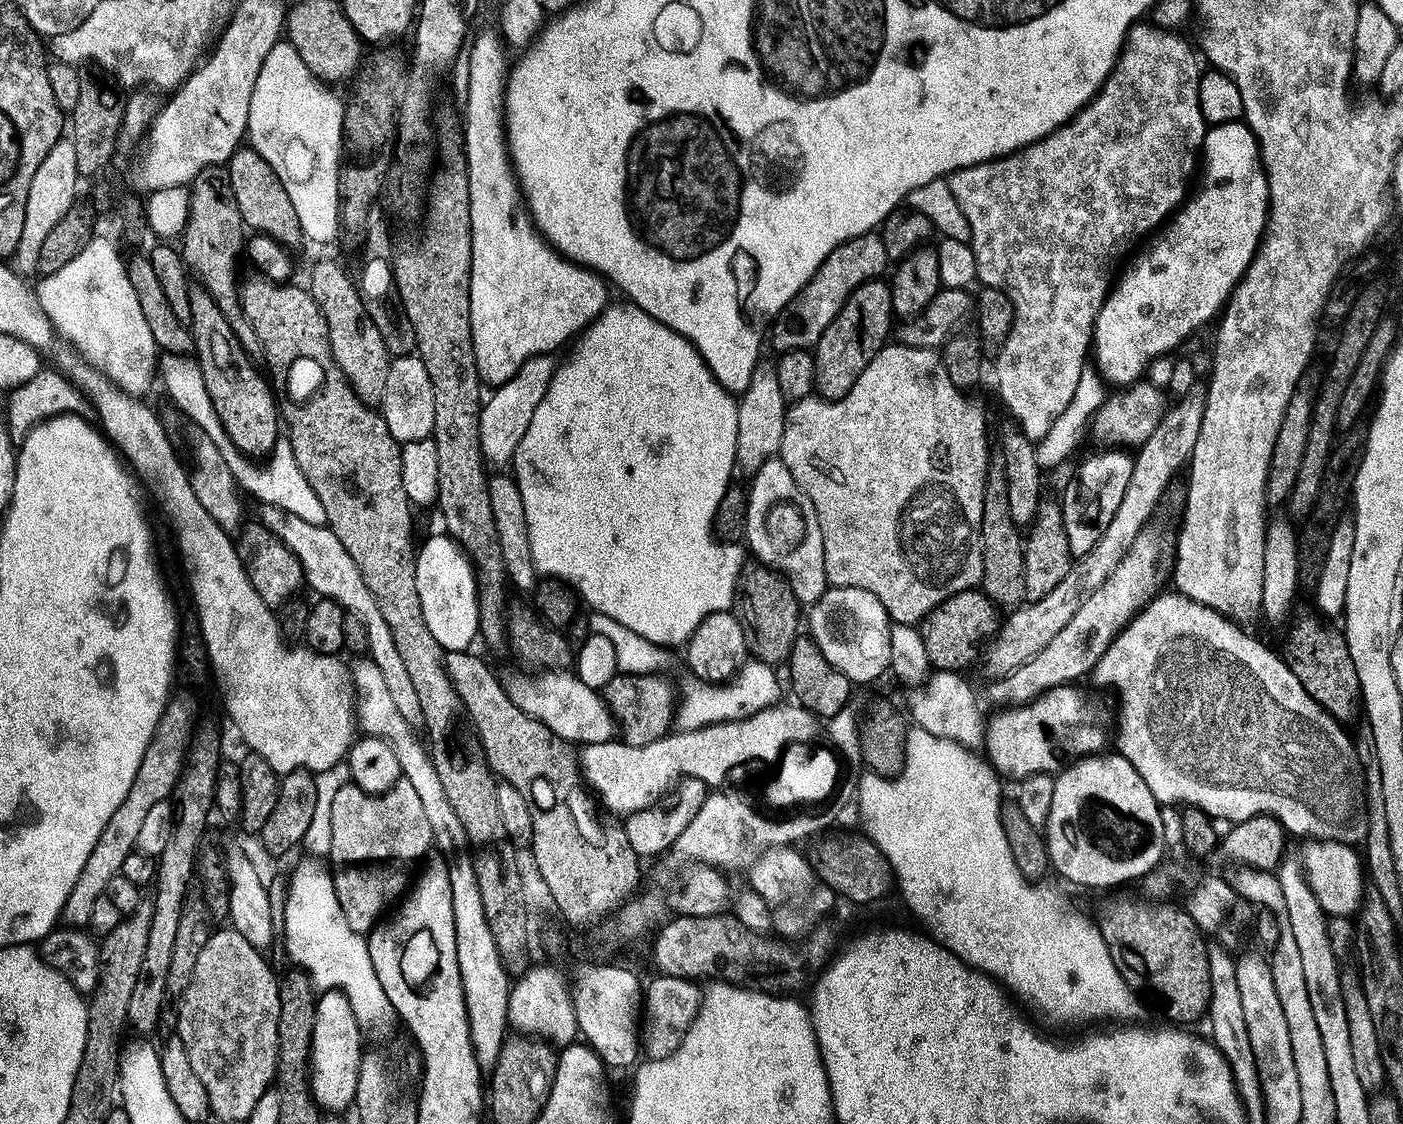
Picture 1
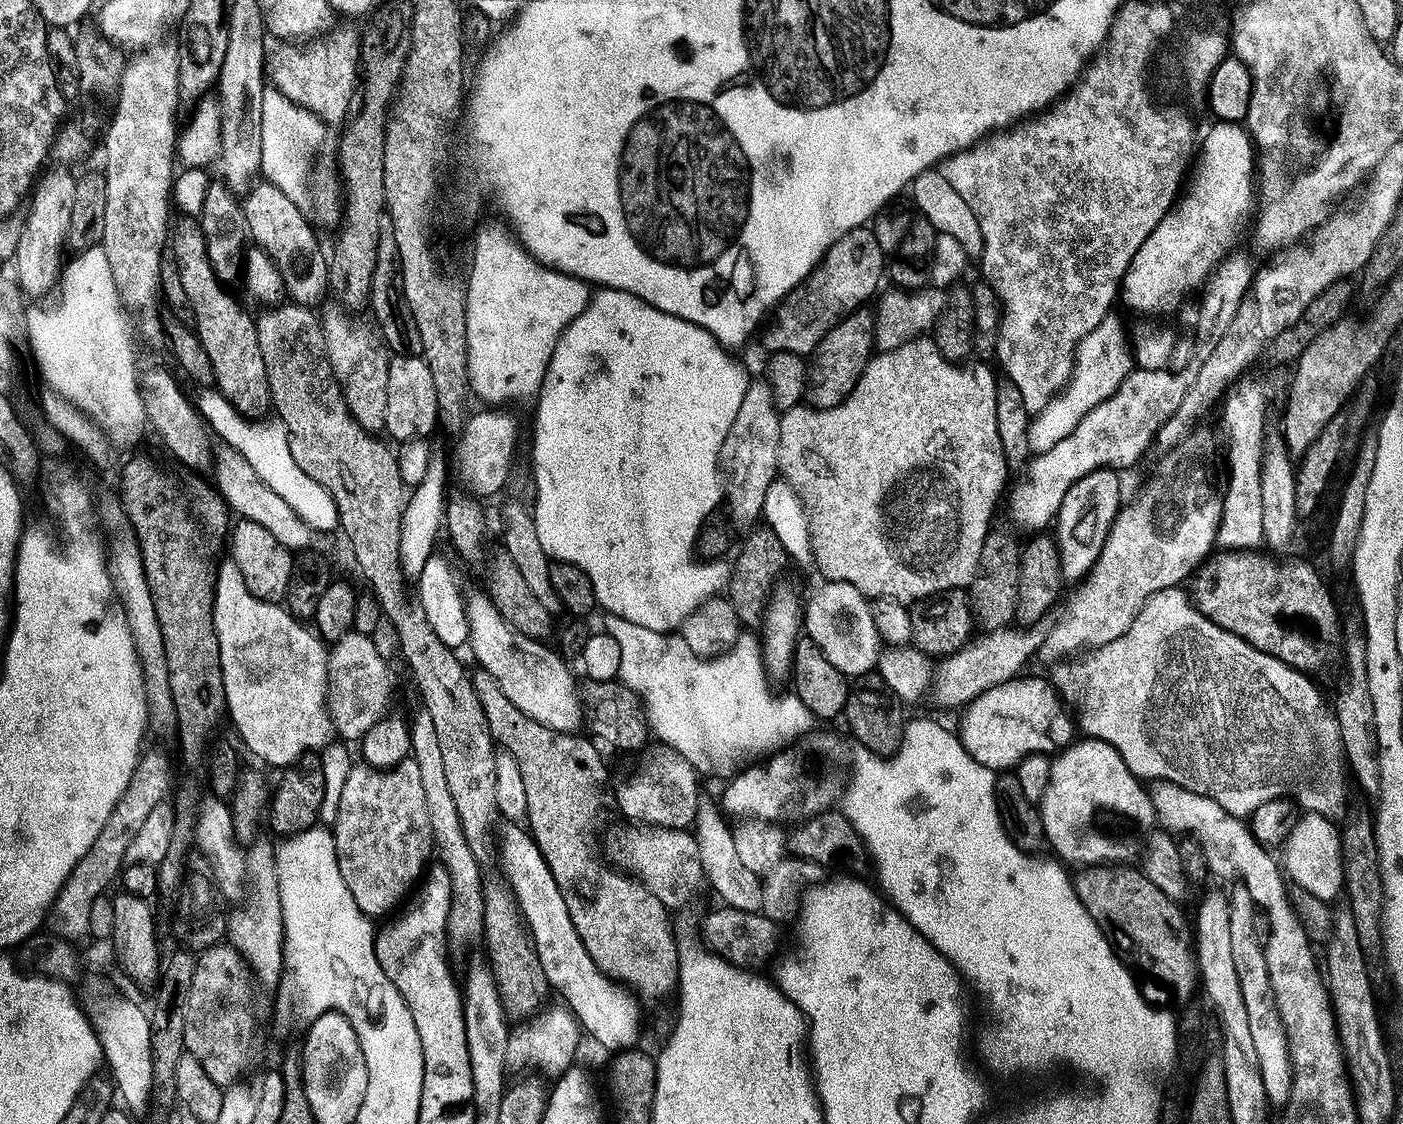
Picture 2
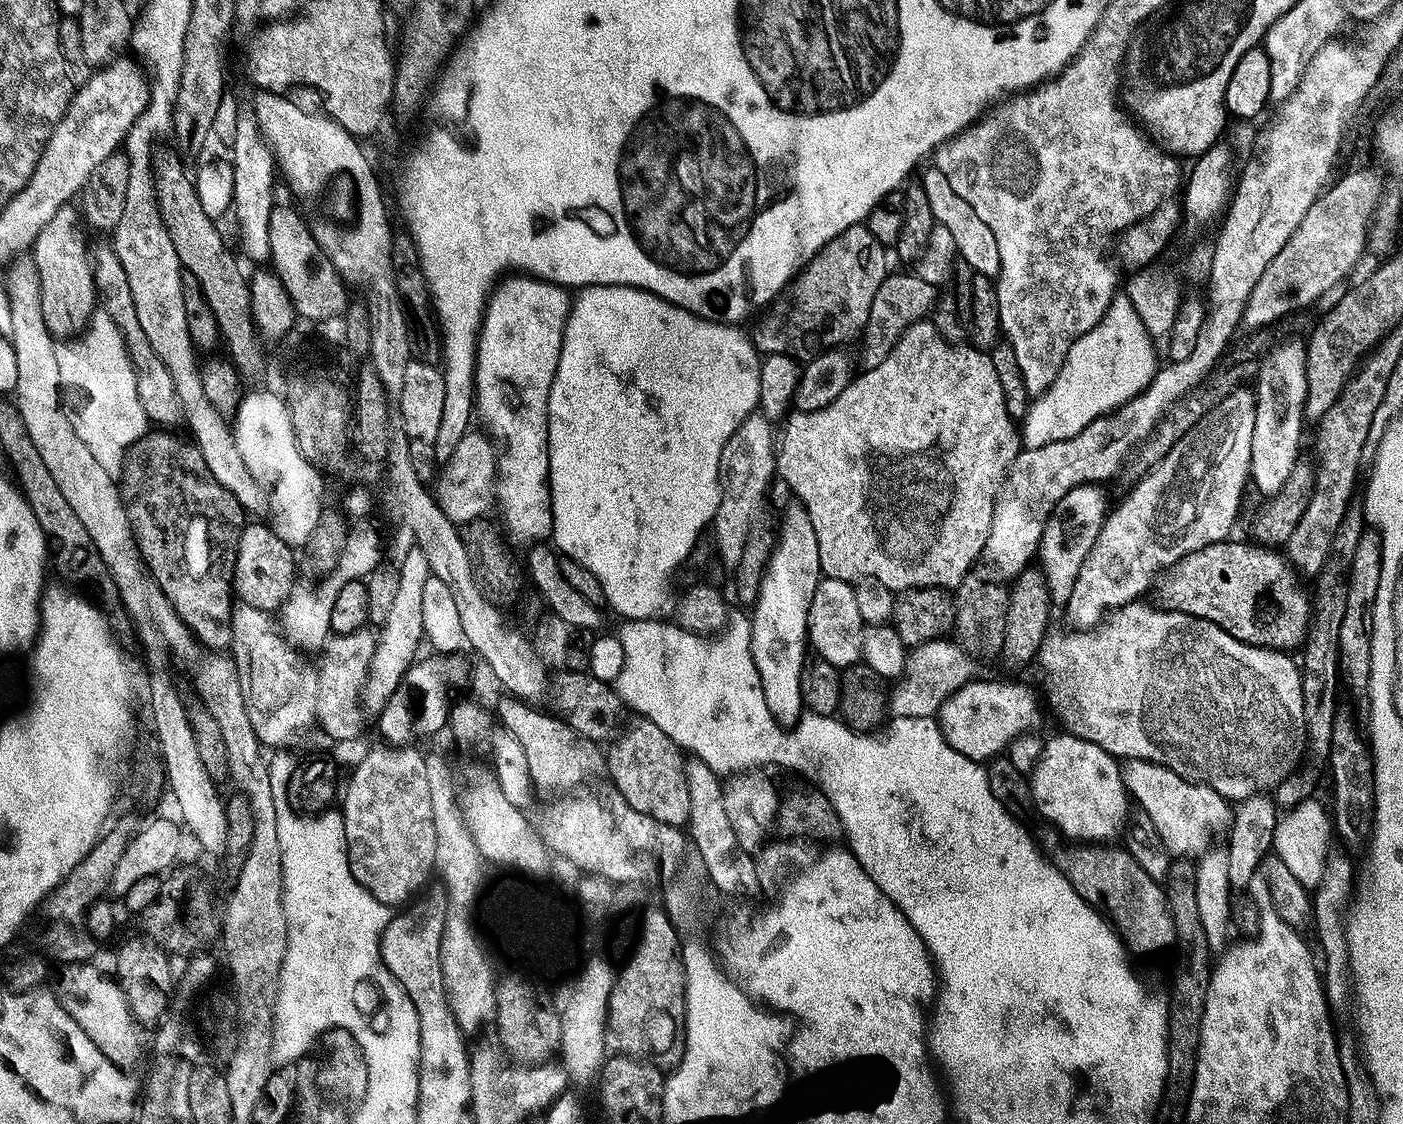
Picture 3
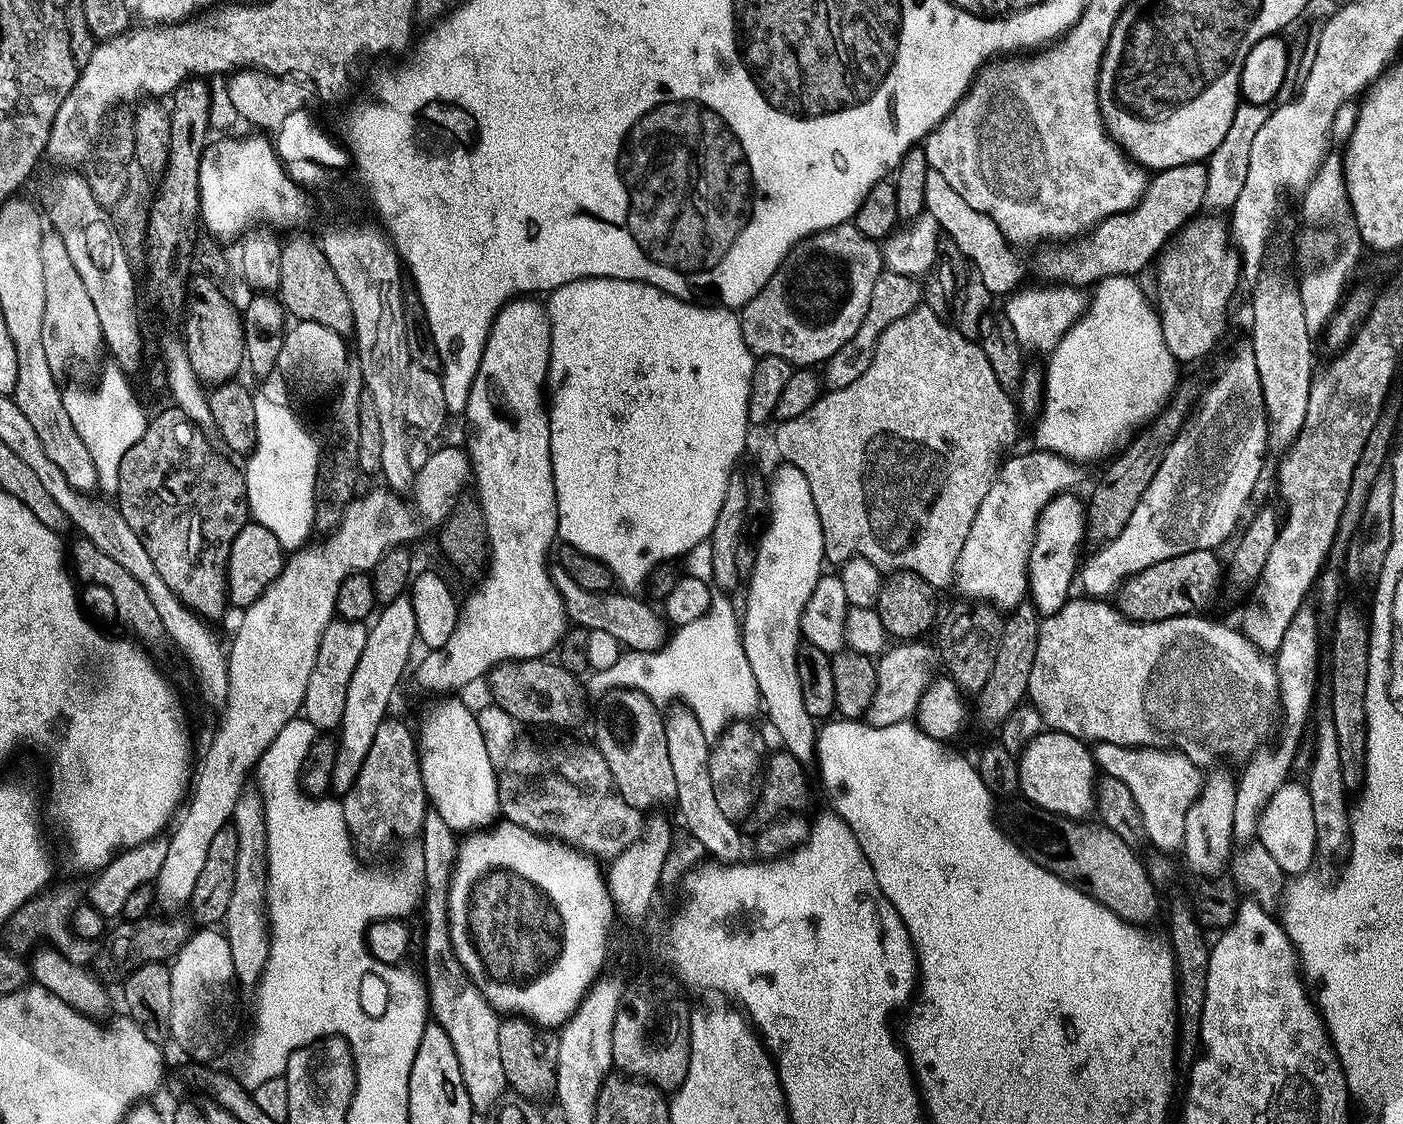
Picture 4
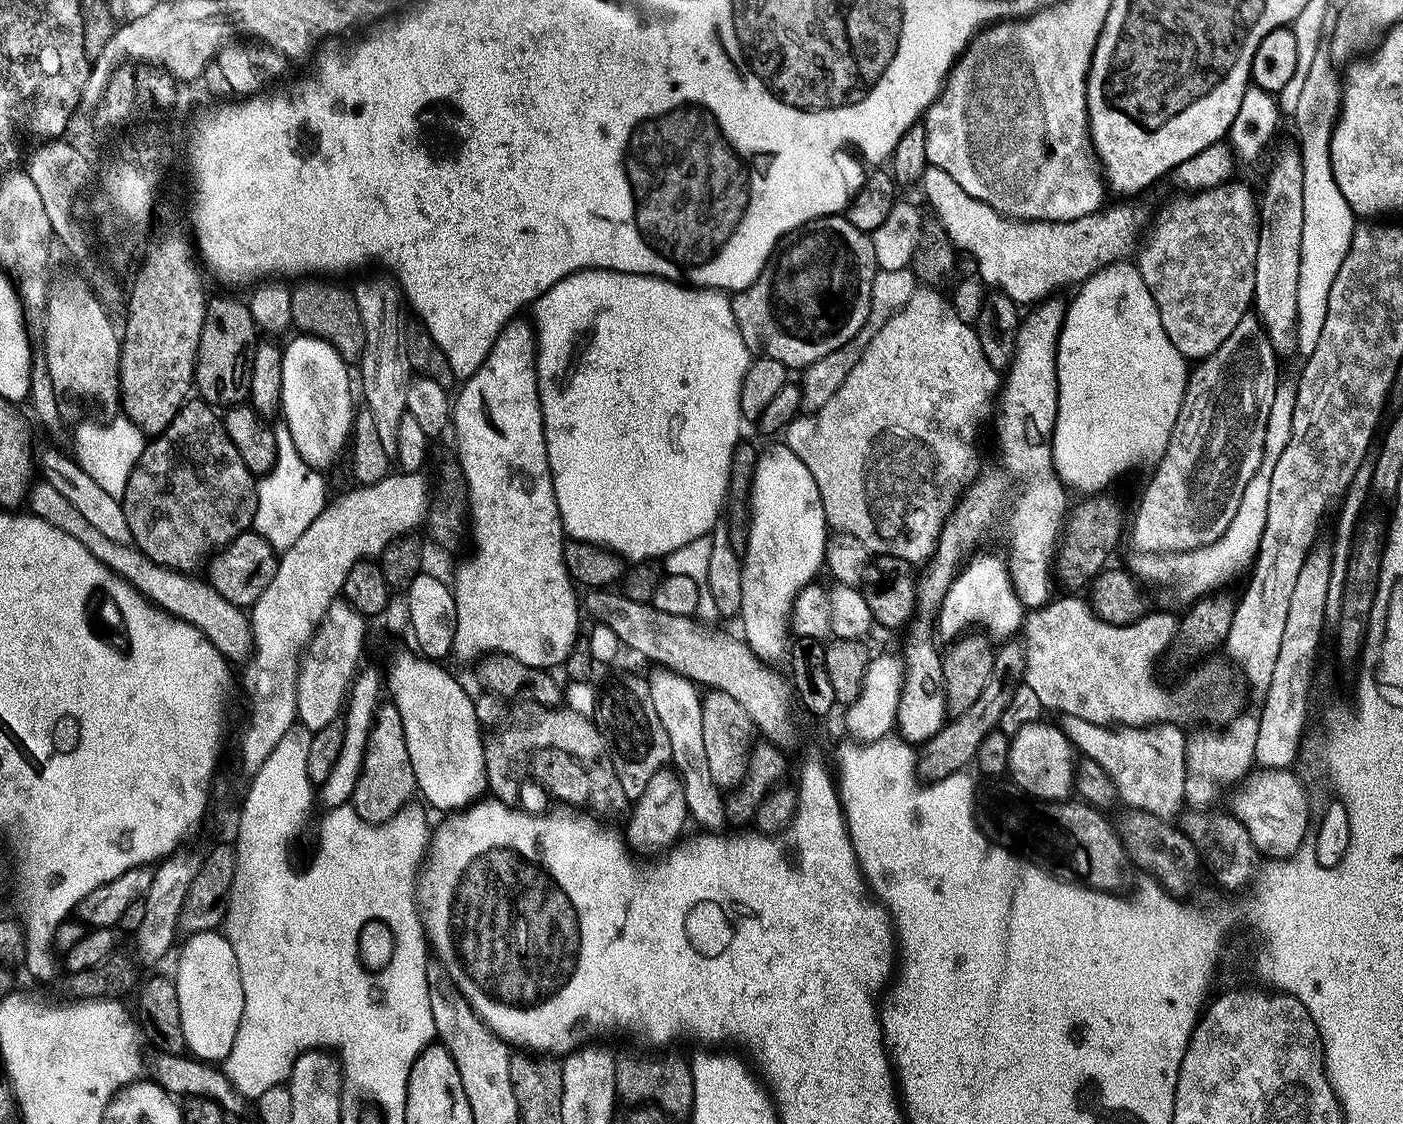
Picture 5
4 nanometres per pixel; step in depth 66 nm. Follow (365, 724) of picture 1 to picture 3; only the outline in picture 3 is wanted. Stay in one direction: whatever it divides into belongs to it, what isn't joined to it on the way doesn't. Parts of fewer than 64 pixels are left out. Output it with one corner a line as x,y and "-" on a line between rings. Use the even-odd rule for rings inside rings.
365,626
348,634
329,635
319,653
320,669
314,672
316,682
315,723
332,740
352,740
360,732
366,720
366,713
361,708
360,691
366,682
370,670
371,658
374,657
377,633

